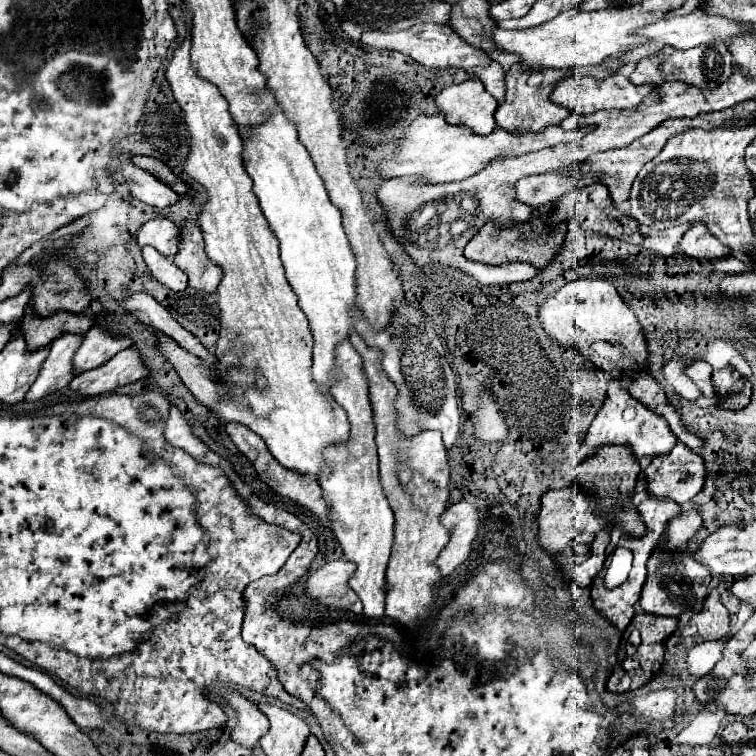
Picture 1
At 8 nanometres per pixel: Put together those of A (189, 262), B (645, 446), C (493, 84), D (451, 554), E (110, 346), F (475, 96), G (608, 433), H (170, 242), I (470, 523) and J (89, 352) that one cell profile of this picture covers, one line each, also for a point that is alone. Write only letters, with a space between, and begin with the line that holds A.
A
B G
C
D I
E J
F
H

